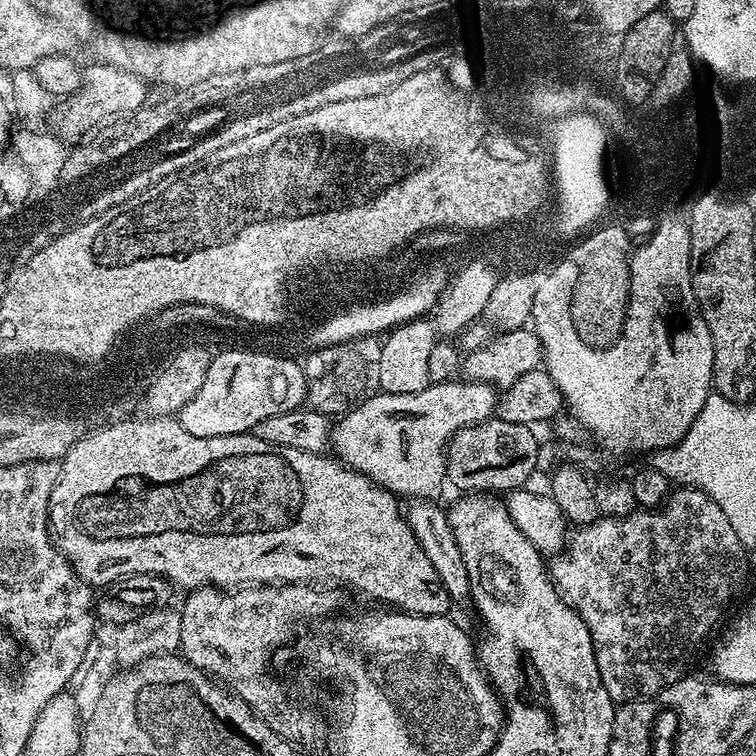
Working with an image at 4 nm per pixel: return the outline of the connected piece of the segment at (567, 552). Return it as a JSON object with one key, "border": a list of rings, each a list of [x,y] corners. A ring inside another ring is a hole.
{"border":[[[677,487],[659,508],[637,510],[629,516],[610,518],[605,516],[592,524],[577,527],[568,536],[566,547],[550,560],[550,577],[556,588],[556,593],[573,608],[580,616],[580,623],[584,625],[587,639],[590,641],[590,652],[594,655],[594,663],[598,666],[598,674],[602,678],[604,696],[615,702],[630,700],[648,700],[652,696],[668,688],[674,682],[684,679],[689,671],[688,659],[692,651],[712,632],[712,627],[724,616],[728,603],[736,596],[736,591],[744,584],[744,575],[748,572],[746,549],[742,542],[738,542],[738,534],[726,519],[726,514],[718,510],[718,504],[697,488]]]}

